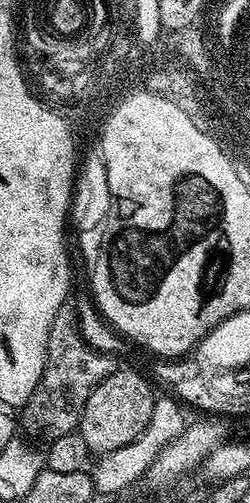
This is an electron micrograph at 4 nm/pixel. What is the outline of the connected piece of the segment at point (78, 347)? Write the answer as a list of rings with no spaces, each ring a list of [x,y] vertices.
[[[64,303],[50,326],[42,378],[18,416],[19,427],[25,432],[23,435],[33,441],[51,442],[76,432],[90,394],[94,394],[96,387],[117,370],[118,363],[116,364],[114,357],[107,356],[104,352],[95,352],[84,341],[84,336],[76,325],[75,310],[71,308],[71,303]]]

